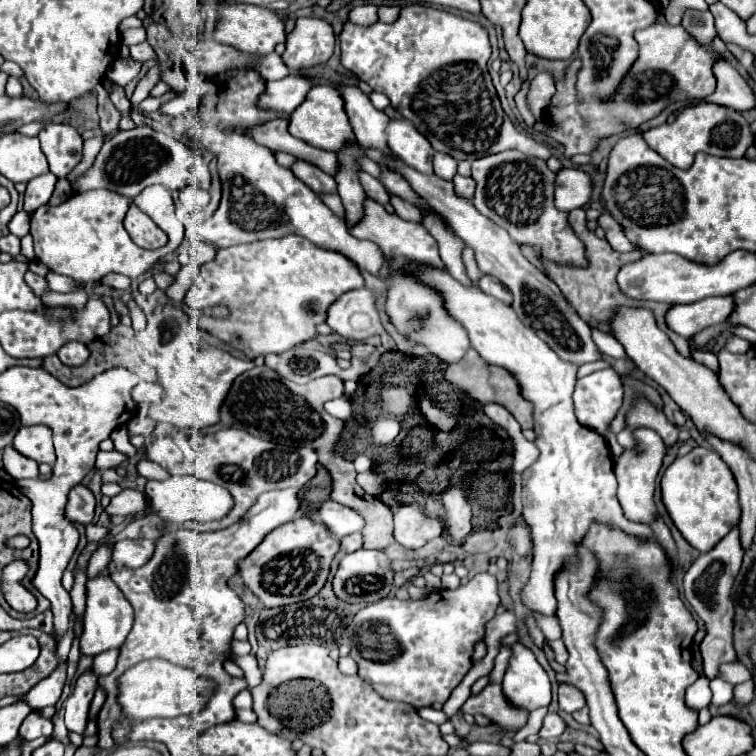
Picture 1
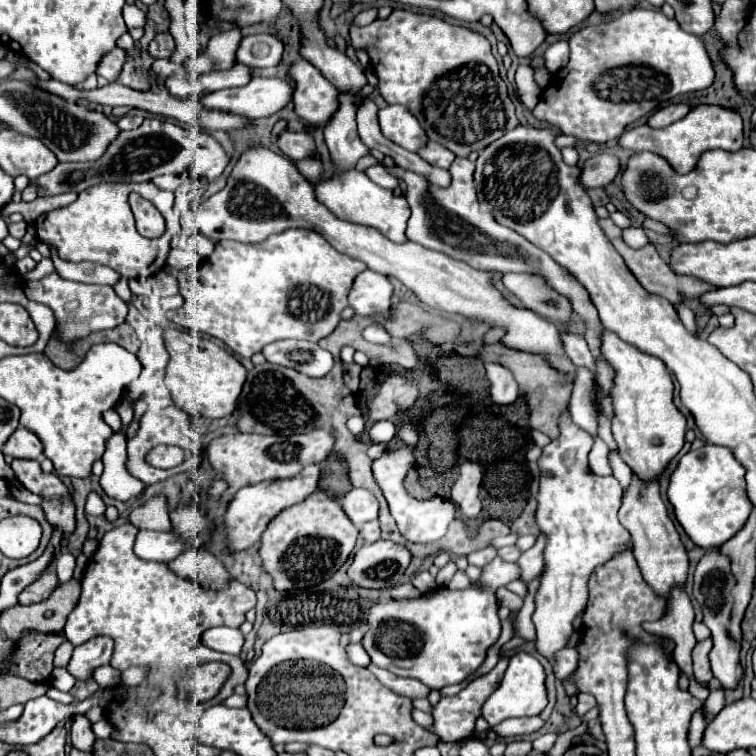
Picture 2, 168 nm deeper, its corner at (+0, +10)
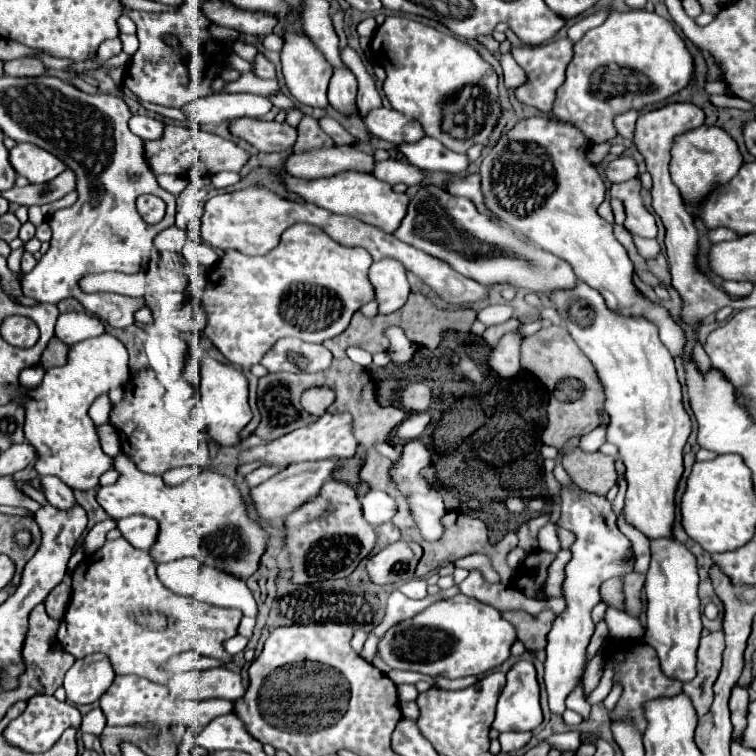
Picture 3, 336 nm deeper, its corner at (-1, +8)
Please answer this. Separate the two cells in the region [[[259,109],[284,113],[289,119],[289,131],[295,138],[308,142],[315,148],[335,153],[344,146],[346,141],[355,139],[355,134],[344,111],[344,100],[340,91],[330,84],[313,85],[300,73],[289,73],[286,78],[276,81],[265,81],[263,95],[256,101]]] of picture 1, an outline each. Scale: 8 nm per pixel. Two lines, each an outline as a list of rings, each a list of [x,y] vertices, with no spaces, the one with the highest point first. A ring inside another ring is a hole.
[[[291,72],[286,78],[265,81],[264,93],[256,101],[257,107],[289,116],[304,101],[312,86],[307,77]]]
[[[331,83],[313,85],[306,93],[304,101],[288,116],[288,119],[289,131],[292,136],[308,142],[315,148],[338,153],[346,141],[355,139],[352,126],[350,126],[346,111],[344,111],[344,100],[340,96],[340,91],[335,90]]]

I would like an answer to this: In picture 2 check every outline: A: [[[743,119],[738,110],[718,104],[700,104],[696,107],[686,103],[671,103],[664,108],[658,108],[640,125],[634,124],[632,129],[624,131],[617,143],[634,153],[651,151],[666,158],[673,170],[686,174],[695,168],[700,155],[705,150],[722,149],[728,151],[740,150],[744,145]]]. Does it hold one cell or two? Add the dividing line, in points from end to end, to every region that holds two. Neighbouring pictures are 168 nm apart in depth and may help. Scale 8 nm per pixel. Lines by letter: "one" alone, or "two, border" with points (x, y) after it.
A: two, border (691, 107), (682, 117), (663, 127), (656, 128), (646, 122)

